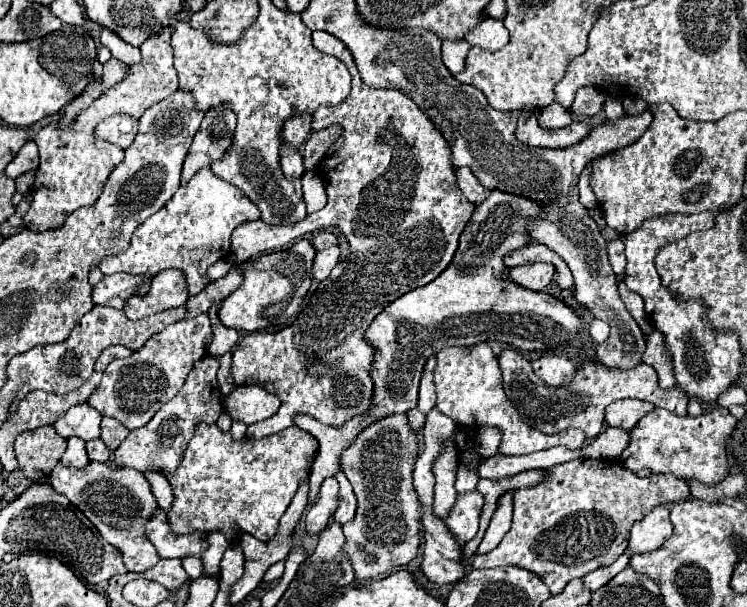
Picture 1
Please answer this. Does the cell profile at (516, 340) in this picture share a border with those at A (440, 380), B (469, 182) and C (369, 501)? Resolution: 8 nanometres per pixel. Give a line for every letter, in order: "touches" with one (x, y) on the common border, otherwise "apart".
A: touches (460, 345)
B: touches (484, 199)
C: touches (363, 431)

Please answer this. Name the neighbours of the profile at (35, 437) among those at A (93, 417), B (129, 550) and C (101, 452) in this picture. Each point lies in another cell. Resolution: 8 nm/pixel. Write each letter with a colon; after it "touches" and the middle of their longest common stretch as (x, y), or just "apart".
A: touches (58, 433)
B: touches (50, 472)
C: apart

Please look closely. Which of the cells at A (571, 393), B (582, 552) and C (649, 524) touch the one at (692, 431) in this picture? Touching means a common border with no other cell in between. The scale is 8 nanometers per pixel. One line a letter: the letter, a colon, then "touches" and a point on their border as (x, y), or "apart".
A: touches (670, 410)
B: touches (669, 473)
C: apart

